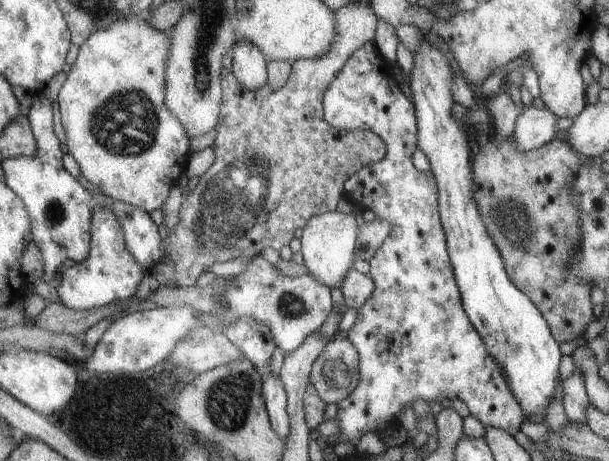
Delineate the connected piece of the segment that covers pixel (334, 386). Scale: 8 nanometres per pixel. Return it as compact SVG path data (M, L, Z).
M337 335L330 338L314 361L309 381L327 404L347 398L362 381L359 352L355 344Z

